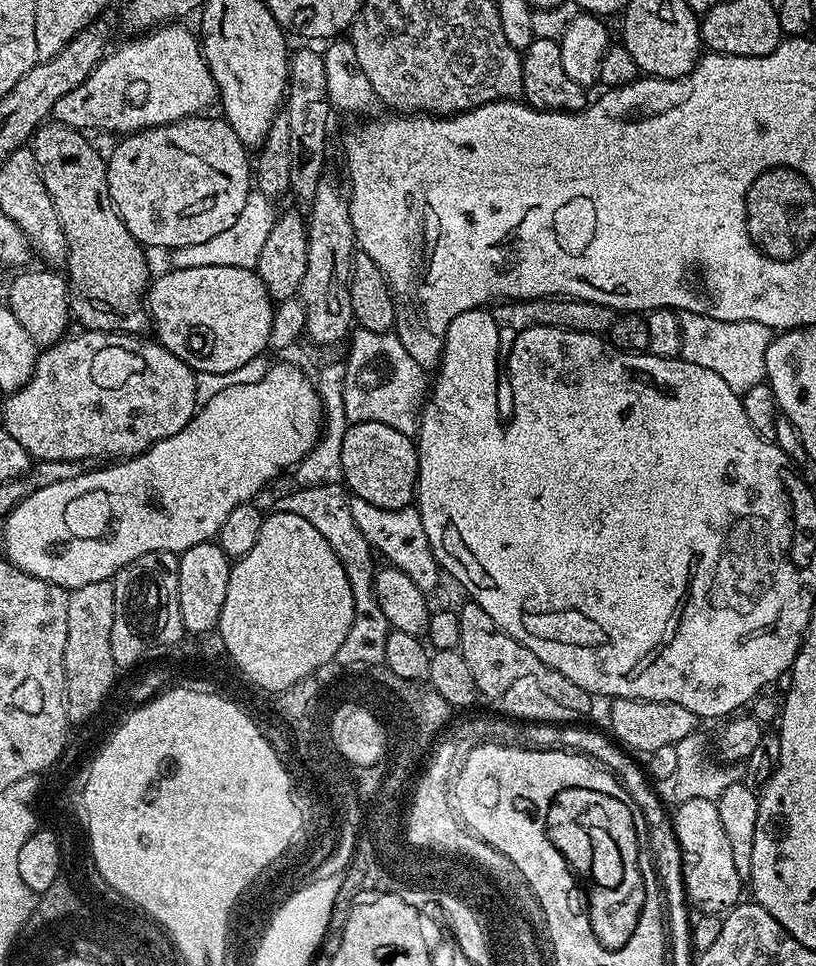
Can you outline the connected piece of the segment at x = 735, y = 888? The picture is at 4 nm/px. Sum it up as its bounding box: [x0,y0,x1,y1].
[671,798,742,913]

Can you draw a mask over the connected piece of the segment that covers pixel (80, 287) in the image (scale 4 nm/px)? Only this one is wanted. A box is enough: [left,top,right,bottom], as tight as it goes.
[30,122,150,334]

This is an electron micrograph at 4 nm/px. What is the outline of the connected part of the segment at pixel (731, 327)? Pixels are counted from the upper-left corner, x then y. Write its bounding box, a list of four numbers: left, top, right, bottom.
[679,313,774,394]

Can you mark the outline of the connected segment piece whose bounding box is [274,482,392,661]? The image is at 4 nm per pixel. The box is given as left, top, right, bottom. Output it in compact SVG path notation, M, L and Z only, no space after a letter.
M343 483L310 485L308 488L295 487L292 491L277 499L275 511L286 514L298 514L298 518L306 518L326 542L330 542L330 550L338 554L342 566L346 570L346 578L350 578L350 590L354 594L355 628L350 629L348 643L340 651L340 660L356 660L364 654L383 654L386 650L386 638L391 632L388 619L382 612L376 597L372 595L372 556L362 530L358 530L358 522L354 522L354 514L350 514L348 501L350 493Z

